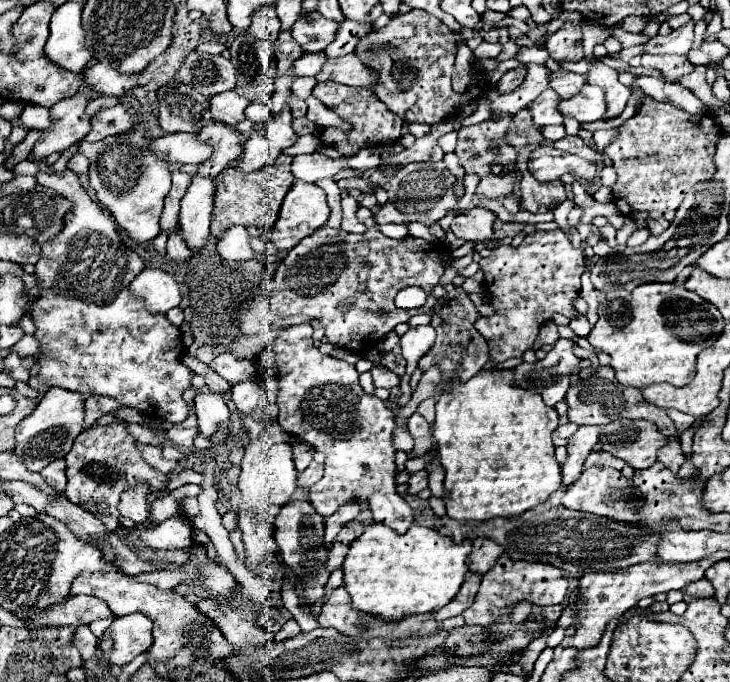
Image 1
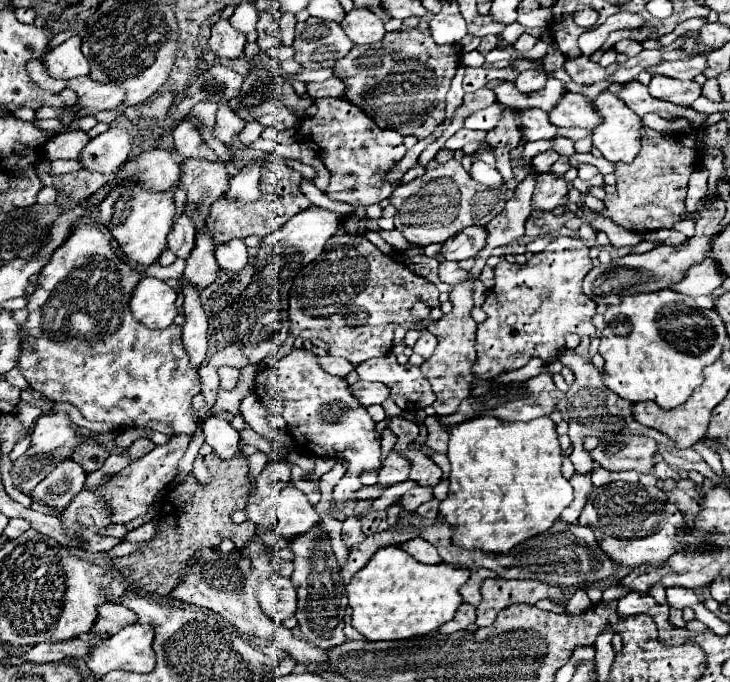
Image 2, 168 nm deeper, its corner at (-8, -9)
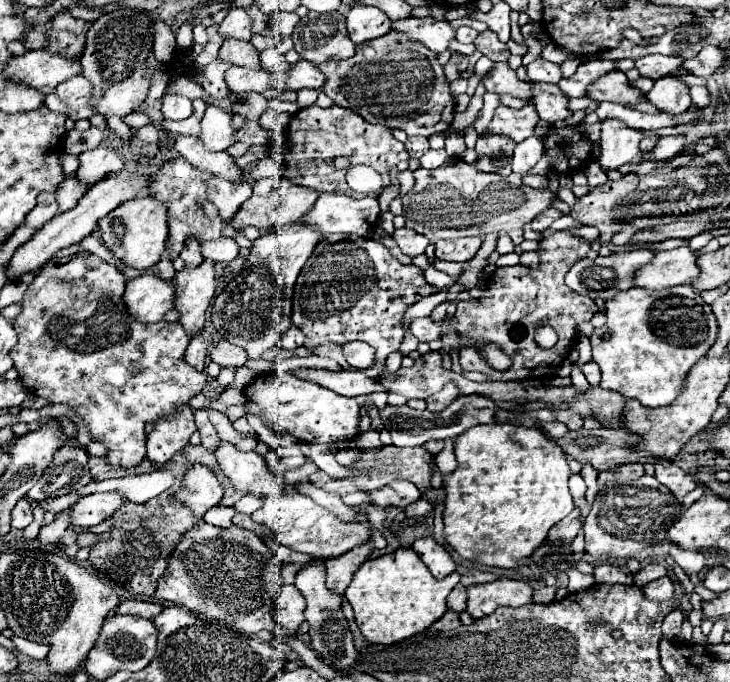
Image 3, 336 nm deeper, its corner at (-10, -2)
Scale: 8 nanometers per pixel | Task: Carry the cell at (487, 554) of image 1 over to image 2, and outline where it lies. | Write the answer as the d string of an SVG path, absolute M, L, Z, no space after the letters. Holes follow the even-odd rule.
M477 568L473 574L471 574L471 578L461 586L461 596L463 596L463 602L469 602L469 604L473 604L473 606L477 606L479 602L481 602L481 584L483 584L483 580L485 578L489 578L489 576L495 576L491 570L487 570L487 568Z

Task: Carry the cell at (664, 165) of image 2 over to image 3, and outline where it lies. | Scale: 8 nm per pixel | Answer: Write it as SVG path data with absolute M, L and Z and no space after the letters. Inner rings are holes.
M623 175L619 181L609 181L599 187L593 187L587 195L579 197L577 203L571 207L571 217L579 225L591 225L599 229L599 241L609 243L611 237L623 229L623 223L611 223L609 211L615 207L619 199L633 193L637 189L639 175Z

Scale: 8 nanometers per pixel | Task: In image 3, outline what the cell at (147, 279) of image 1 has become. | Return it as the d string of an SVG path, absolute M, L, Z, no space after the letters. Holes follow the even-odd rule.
M143 273L125 285L127 311L141 323L157 323L173 307L175 287L155 275Z

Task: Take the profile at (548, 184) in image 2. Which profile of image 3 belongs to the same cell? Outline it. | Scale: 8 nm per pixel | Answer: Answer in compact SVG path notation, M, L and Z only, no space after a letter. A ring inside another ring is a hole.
M451 159L431 171L417 169L413 175L417 179L415 187L403 195L401 201L407 227L417 233L437 229L467 229L479 225L491 225L495 233L505 233L531 223L533 217L543 213L543 209L547 209L555 197L549 189L539 191L533 187L523 187L525 201L515 201L513 195L509 197L509 177L481 173L473 165L457 159Z

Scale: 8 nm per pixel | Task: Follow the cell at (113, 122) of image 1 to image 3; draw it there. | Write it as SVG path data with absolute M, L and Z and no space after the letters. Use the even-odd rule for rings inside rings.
M107 147L85 151L79 155L79 161L81 161L81 167L77 171L77 179L87 187L93 187L95 183L103 181L107 175L123 169L123 161L119 159L119 155Z

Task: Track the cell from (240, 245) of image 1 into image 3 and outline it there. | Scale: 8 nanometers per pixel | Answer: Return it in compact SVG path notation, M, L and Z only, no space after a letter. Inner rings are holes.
M219 237L215 241L201 243L201 253L209 261L233 261L239 255L239 245L229 237Z

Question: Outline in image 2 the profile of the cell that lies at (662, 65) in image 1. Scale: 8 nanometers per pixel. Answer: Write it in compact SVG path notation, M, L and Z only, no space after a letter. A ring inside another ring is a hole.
M655 74L649 82L649 94L659 100L689 106L701 96L701 84L697 84L695 80L675 80Z

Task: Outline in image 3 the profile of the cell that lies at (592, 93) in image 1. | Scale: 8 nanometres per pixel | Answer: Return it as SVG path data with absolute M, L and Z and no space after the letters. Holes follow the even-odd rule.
M525 67L517 69L517 77L521 81L527 81L531 85L531 105L539 113L539 119L543 119L547 123L555 123L559 119L571 117L571 111L567 109L567 97L559 91L557 85L531 81L527 77Z

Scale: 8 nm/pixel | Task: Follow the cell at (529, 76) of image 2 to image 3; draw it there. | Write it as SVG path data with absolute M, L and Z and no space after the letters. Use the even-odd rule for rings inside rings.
M535 59L531 65L527 65L527 75L533 81L541 81L541 83L559 83L563 77L561 65L545 59Z

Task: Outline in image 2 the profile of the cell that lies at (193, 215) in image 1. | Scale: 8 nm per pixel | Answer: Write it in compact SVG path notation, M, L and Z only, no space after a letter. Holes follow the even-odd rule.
M205 224L205 228L195 236L195 248L187 258L185 278L201 290L215 280L217 270L219 264L215 260L215 240L209 232L209 226Z

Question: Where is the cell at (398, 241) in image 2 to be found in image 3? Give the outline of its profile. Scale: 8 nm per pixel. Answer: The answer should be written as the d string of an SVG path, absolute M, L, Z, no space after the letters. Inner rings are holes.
M407 227L397 229L397 231L393 233L393 239L397 241L399 249L401 249L405 255L409 255L411 259L417 257L417 255L423 255L423 253L425 253L425 247L429 245L429 239L425 239L425 235L417 233L417 231L413 231L413 229L407 229Z

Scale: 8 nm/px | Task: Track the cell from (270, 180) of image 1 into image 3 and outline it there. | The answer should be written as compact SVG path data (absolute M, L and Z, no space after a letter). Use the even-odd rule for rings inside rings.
M267 177L267 179L259 179L255 185L253 185L253 195L251 199L247 199L241 209L237 211L237 215L233 217L231 225L235 229L243 229L247 225L255 225L257 229L271 229L271 227L283 227L283 225L291 225L295 221L299 221L309 209L311 205L317 201L319 193L313 191L313 189L307 189L307 187L299 187L295 185L293 181L287 181L285 177Z

